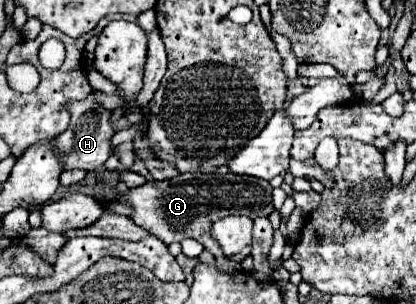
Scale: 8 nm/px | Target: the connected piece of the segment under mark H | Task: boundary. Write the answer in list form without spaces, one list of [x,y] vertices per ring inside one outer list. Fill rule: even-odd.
[[[93,93],[85,101],[77,101],[69,105],[71,111],[71,123],[65,133],[61,133],[53,145],[61,149],[61,157],[65,157],[65,169],[63,171],[73,171],[81,169],[85,173],[97,171],[111,155],[111,145],[109,139],[113,137],[113,125],[111,125],[111,111],[103,109],[95,99]]]

